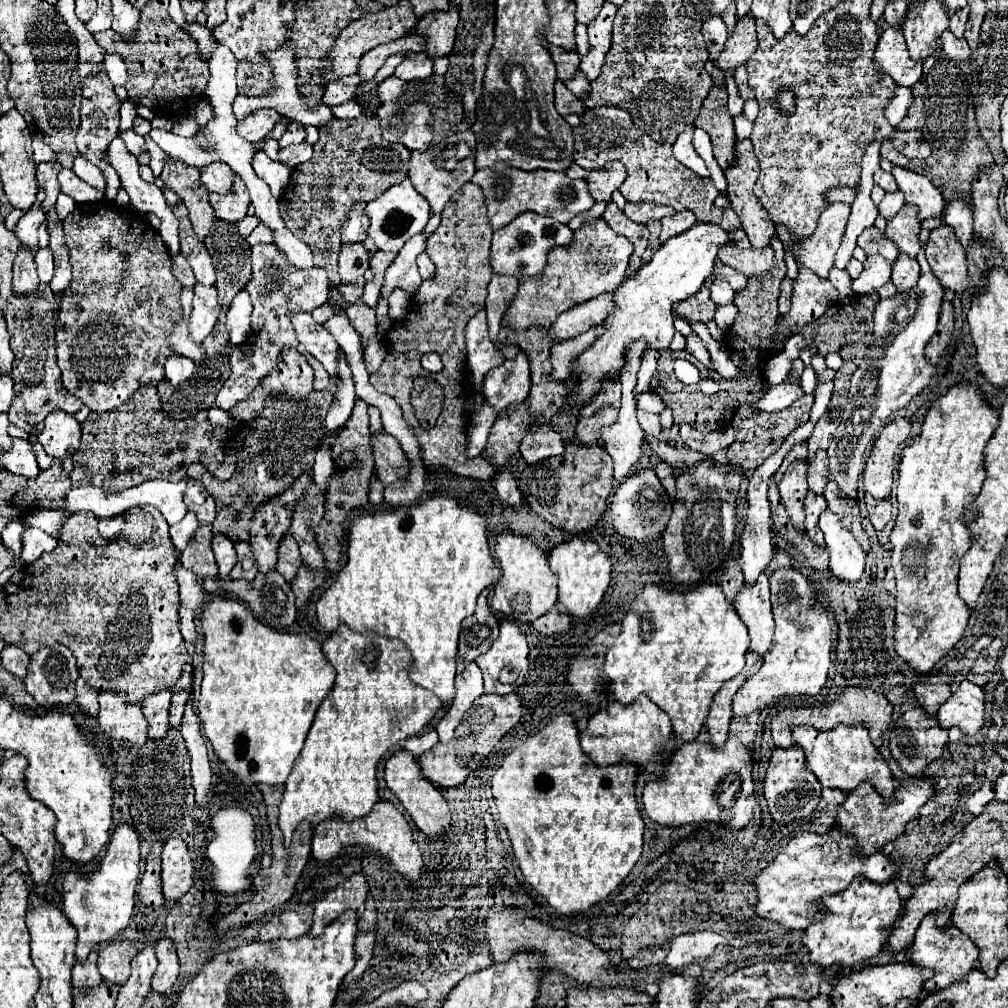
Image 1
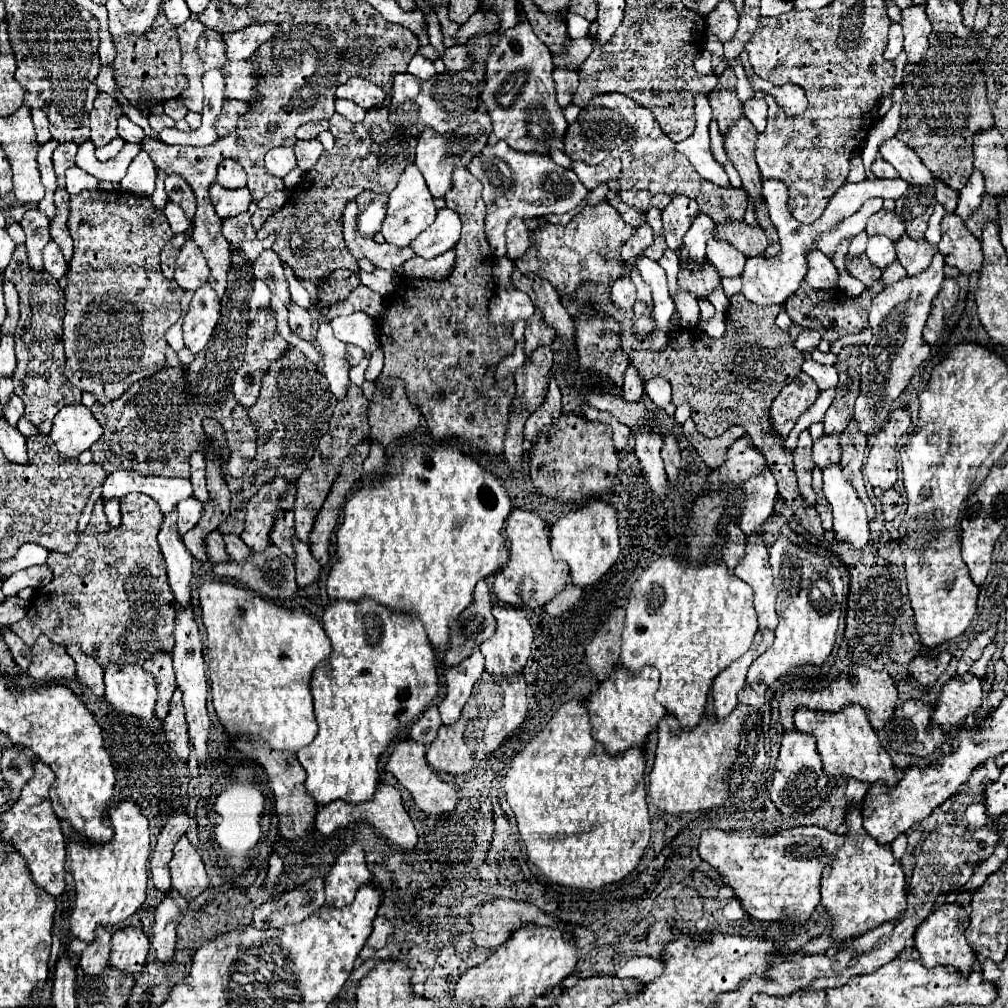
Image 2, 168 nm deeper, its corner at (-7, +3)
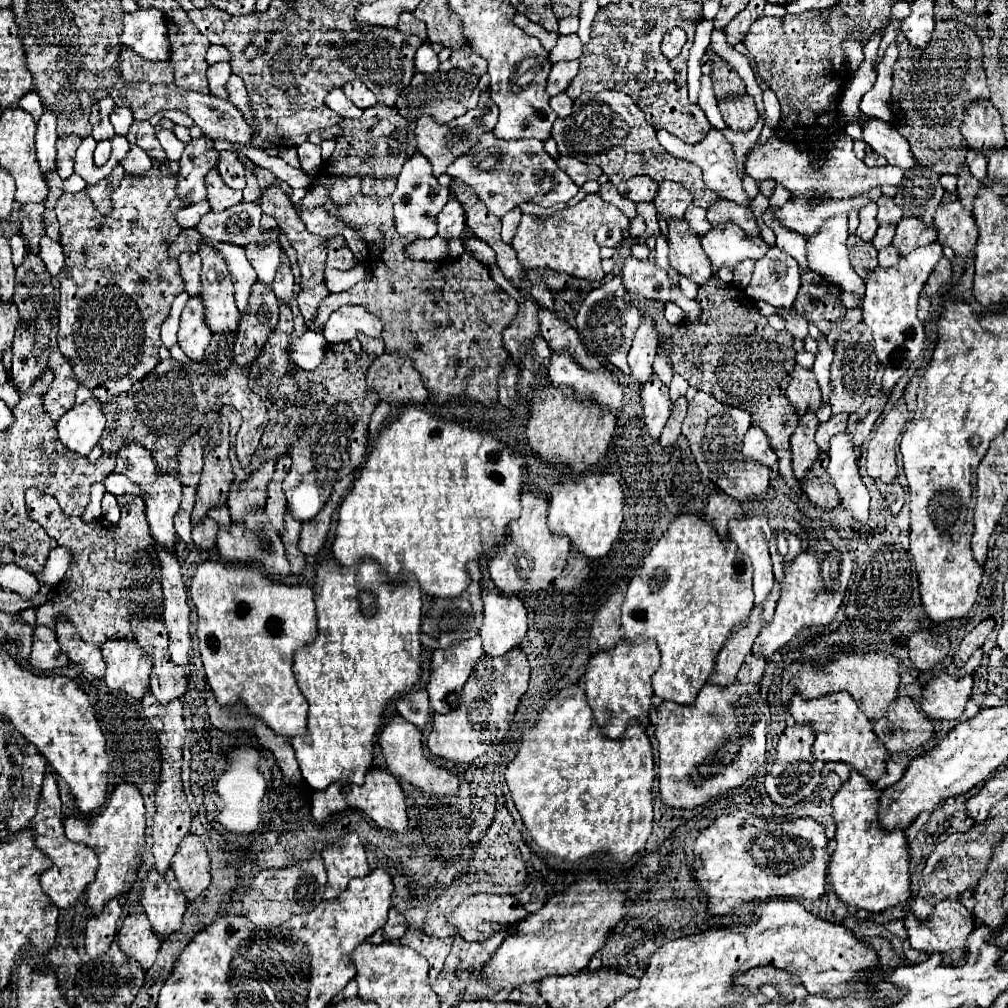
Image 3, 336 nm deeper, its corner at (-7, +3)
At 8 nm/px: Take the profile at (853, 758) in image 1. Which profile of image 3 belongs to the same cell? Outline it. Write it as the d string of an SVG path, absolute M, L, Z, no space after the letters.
M838 691L818 699L804 699L800 693L794 693L788 701L790 715L800 725L810 725L816 733L812 753L818 761L834 763L842 761L858 769L870 781L878 781L886 773L886 749L872 731L872 721L858 709L854 697L846 691Z

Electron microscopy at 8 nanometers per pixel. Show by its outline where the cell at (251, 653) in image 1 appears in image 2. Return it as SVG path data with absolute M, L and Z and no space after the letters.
M220 581L200 585L200 607L208 633L206 647L212 705L224 731L232 737L262 737L272 749L288 753L298 753L298 749L310 745L318 733L318 723L312 711L310 677L316 665L324 663L332 653L322 625L304 611L288 611L250 589Z

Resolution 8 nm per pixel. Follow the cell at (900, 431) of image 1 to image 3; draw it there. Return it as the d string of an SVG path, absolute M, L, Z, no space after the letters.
M903 399L898 401L892 411L882 419L878 429L874 431L872 439L866 447L866 471L872 479L882 483L892 483L896 477L896 457L894 447L896 439L902 433L904 423L909 419L910 413Z

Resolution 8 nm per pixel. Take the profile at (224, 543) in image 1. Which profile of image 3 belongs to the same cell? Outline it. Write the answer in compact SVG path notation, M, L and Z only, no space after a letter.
M202 517L202 521L192 523L192 541L204 549L216 545L216 533L218 533L218 523L210 517Z

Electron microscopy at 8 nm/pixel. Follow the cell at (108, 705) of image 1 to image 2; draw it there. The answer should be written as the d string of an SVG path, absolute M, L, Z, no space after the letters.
M138 665L128 667L106 667L106 701L120 713L132 715L144 721L154 717L154 703L158 689L150 673Z

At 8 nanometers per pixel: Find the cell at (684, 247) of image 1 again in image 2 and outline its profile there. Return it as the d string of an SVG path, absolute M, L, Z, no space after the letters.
M698 213L692 221L682 243L682 249L688 251L688 269L700 269L706 263L706 243L714 235L714 227L714 221L704 213Z

